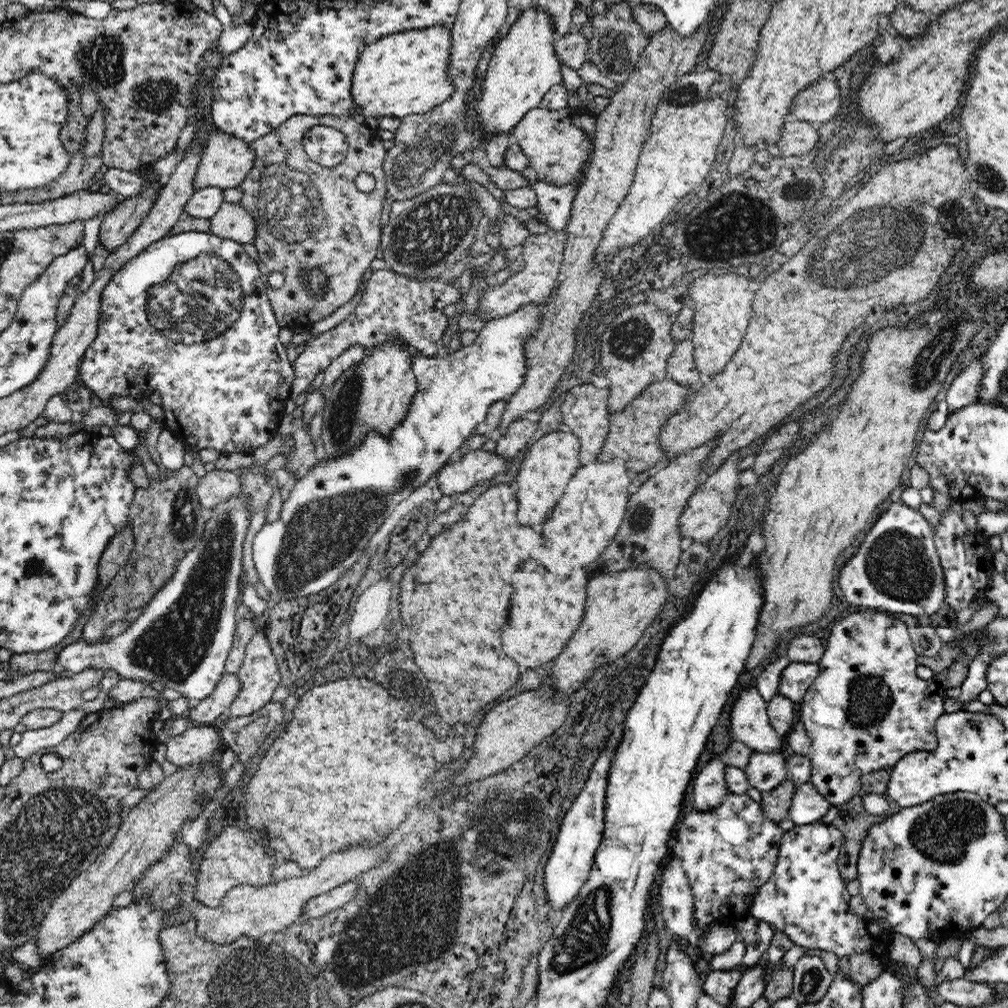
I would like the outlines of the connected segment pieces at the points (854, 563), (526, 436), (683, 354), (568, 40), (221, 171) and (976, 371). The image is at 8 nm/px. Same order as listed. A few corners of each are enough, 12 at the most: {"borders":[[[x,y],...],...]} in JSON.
{"borders":[[[892,503],[840,572],[860,610],[936,614],[934,527]],[[521,419],[492,433],[482,449],[510,458],[526,448],[538,421]],[[679,341],[666,362],[668,378],[681,385],[698,382],[694,343]],[[577,29],[556,37],[559,61],[573,70],[589,59],[589,41]],[[210,128],[194,187],[240,187],[254,166],[244,140]],[[984,361],[958,374],[946,395],[949,414],[976,402]]]}

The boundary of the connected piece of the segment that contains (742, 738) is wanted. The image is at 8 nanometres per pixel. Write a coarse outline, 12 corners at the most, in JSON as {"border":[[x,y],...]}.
{"border":[[754,686],[729,704],[735,739],[756,752],[788,753]]}

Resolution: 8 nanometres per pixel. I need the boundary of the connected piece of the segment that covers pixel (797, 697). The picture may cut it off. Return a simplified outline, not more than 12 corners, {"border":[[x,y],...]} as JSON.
{"border":[[790,662],[778,694],[798,705],[818,674],[818,663]]}

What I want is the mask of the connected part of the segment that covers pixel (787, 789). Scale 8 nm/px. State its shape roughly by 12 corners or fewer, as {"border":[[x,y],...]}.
{"border":[[786,779],[761,792],[765,816],[786,819],[797,786]]}

